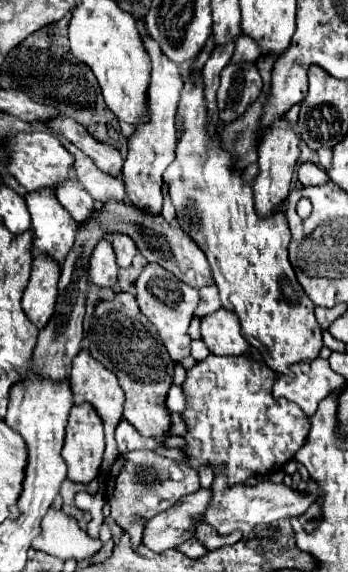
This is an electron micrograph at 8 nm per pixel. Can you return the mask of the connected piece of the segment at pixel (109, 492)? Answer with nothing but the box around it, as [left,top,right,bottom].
[105,451,201,547]

